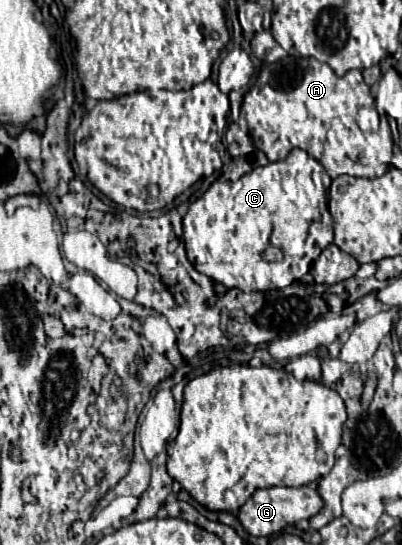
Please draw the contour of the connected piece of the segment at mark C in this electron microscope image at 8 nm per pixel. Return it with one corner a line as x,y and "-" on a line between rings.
292,149
284,161
256,167
236,182
215,181
200,199
190,204
183,217
182,240
190,263
212,281
218,281
228,289
236,287
244,293
288,287
309,272
322,249
334,241
328,199
324,203
331,182
324,167
302,149

